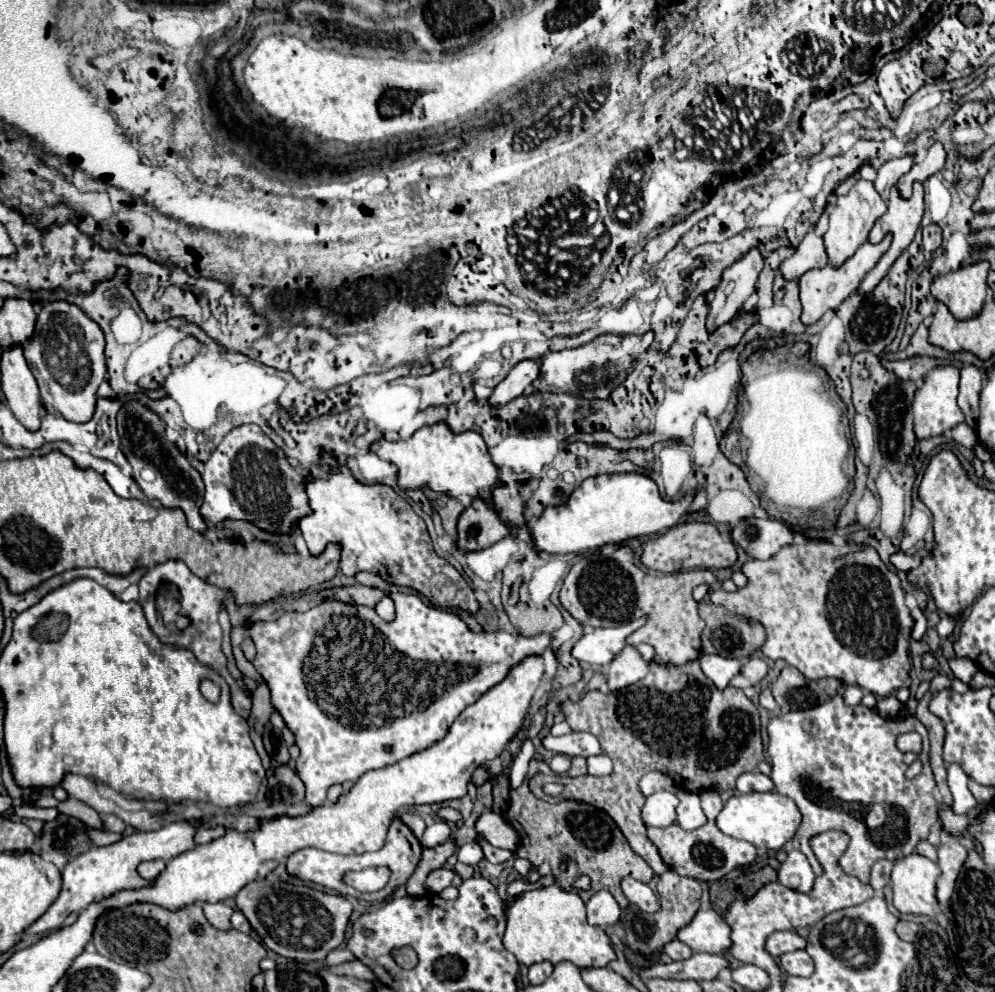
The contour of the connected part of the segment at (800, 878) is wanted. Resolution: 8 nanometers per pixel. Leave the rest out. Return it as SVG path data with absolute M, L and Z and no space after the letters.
M790 850L786 862L782 862L778 870L778 880L786 888L798 890L798 892L810 892L814 882L814 872L810 868L808 858L800 850Z

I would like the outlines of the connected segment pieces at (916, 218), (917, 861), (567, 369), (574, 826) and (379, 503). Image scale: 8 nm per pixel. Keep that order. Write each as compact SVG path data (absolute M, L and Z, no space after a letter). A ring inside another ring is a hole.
M914 182L914 192L912 192L910 198L902 198L898 188L896 186L892 188L890 198L888 198L888 210L878 220L876 228L882 228L884 234L892 232L894 238L892 238L892 244L890 244L888 252L878 260L878 264L868 272L868 276L858 286L860 294L868 294L878 286L878 282L884 278L888 268L900 256L900 252L912 242L912 238L914 238L914 234L920 226L922 214L924 214L924 188L922 188L922 182Z
M918 852L896 858L890 884L898 912L926 914L934 918L934 914L938 912L938 902L934 898L938 876L938 864Z
M646 332L642 336L618 336L618 334L604 334L594 338L592 342L578 346L578 348L568 348L560 352L550 352L548 356L542 358L540 366L540 376L534 380L534 386L540 392L566 392L572 396L584 396L586 400L606 400L628 376L628 368L636 362L636 358L648 350L648 346L654 340L654 332ZM602 368L606 372L604 380L598 384L584 384L580 380L580 374L584 370L594 370Z
M532 760L526 780L516 790L510 790L512 808L510 812L506 812L506 820L520 834L520 846L516 856L530 860L532 866L536 866L542 876L554 874L558 878L558 884L564 890L576 890L572 888L576 878L588 876L590 890L576 890L584 902L588 902L590 896L596 894L598 890L608 890L618 900L618 882L624 876L632 876L640 882L652 880L654 876L652 868L638 854L632 852L624 834L618 830L618 826L606 812L594 806L588 806L584 802L548 804L544 800L536 800L536 796L528 790L528 780L536 772L546 772L546 762ZM560 862L566 862L566 866L572 868L572 872L560 872Z
M320 452L320 466L324 466L328 470L328 476L324 478L316 478L310 476L306 480L306 494L310 500L310 508L312 514L304 516L298 520L298 528L308 544L310 554L318 556L326 544L330 542L338 542L342 546L342 560L340 560L340 570L346 576L356 576L362 570L380 574L384 580L398 584L398 586L410 586L414 590L418 590L420 594L424 594L432 606L438 608L462 608L468 612L476 612L478 610L478 602L474 598L472 588L468 586L468 582L460 576L460 572L444 558L440 558L434 548L432 548L432 540L426 532L426 524L424 520L414 514L412 506L400 496L396 494L390 486L386 484L360 484L350 468L346 464L340 464L336 460L334 454L330 452Z

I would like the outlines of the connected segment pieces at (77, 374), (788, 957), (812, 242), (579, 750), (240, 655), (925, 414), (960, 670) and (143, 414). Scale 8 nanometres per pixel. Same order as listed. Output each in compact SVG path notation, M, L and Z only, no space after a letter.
M66 300L42 304L34 334L24 342L24 356L38 382L44 406L54 408L72 422L86 422L92 418L98 386L106 378L104 334L92 318Z
M796 950L780 956L780 966L786 974L792 976L810 976L814 972L812 958L806 954L806 950Z
M808 232L796 252L786 258L780 266L786 280L798 280L804 272L812 268L822 268L828 264L828 254L824 248L824 240L814 232Z
M570 732L564 736L552 736L548 734L546 738L542 738L542 744L546 750L558 752L558 754L566 754L566 756L594 756L594 754L602 754L602 748L596 740L596 736L588 734L588 732Z
M234 652L234 658L236 658L236 666L238 666L238 670L244 674L244 676L248 676L248 678L252 678L254 682L264 682L262 680L262 676L256 672L256 668L252 666L252 662L250 660L246 660L246 656L244 656L244 652Z
M934 366L924 376L924 384L916 390L916 398L912 404L916 438L938 436L938 434L944 434L946 430L952 430L956 424L964 422L964 414L960 412L960 408L956 404L958 376L960 376L960 370L956 366Z
M954 656L948 660L948 664L950 664L952 672L956 674L956 678L960 678L964 684L968 684L972 680L972 676L978 672L978 666L968 658L956 658Z
M128 400L118 412L118 432L120 432L120 448L134 470L134 480L144 490L148 500L160 500L162 506L168 508L182 508L188 518L188 526L204 534L206 522L200 516L200 504L204 500L202 476L190 464L188 456L182 454L182 450L176 444L168 442L162 418L150 408L142 406L140 402Z

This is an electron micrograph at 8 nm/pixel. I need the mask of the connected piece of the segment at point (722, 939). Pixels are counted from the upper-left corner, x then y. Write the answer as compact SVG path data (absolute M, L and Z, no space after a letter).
M712 908L698 910L692 922L678 932L678 940L688 944L694 952L708 952L708 954L722 954L732 944L730 926Z

